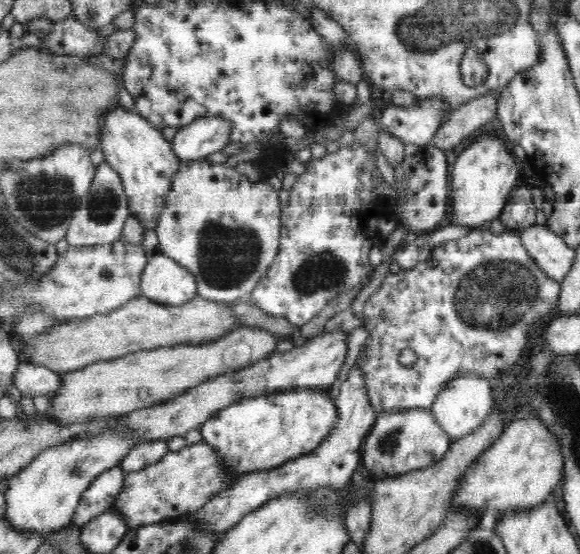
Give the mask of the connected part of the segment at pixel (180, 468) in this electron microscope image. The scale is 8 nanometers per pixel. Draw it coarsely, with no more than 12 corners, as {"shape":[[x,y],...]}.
{"shape":[[205,441],[125,474],[112,512],[128,530],[176,522],[223,490]]}

